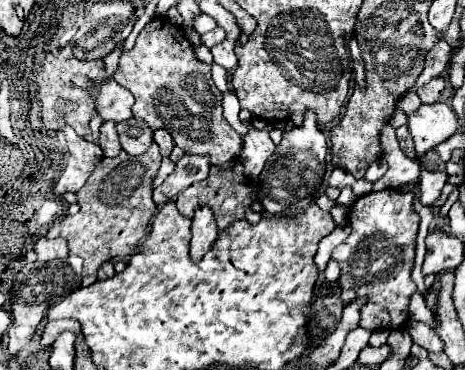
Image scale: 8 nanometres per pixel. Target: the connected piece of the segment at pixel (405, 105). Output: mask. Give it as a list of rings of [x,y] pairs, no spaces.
[[[407,92],[407,94],[399,100],[399,104],[397,104],[397,106],[399,106],[401,110],[405,110],[407,114],[411,114],[419,104],[423,104],[423,102],[421,102],[421,98],[419,98],[415,92]]]

